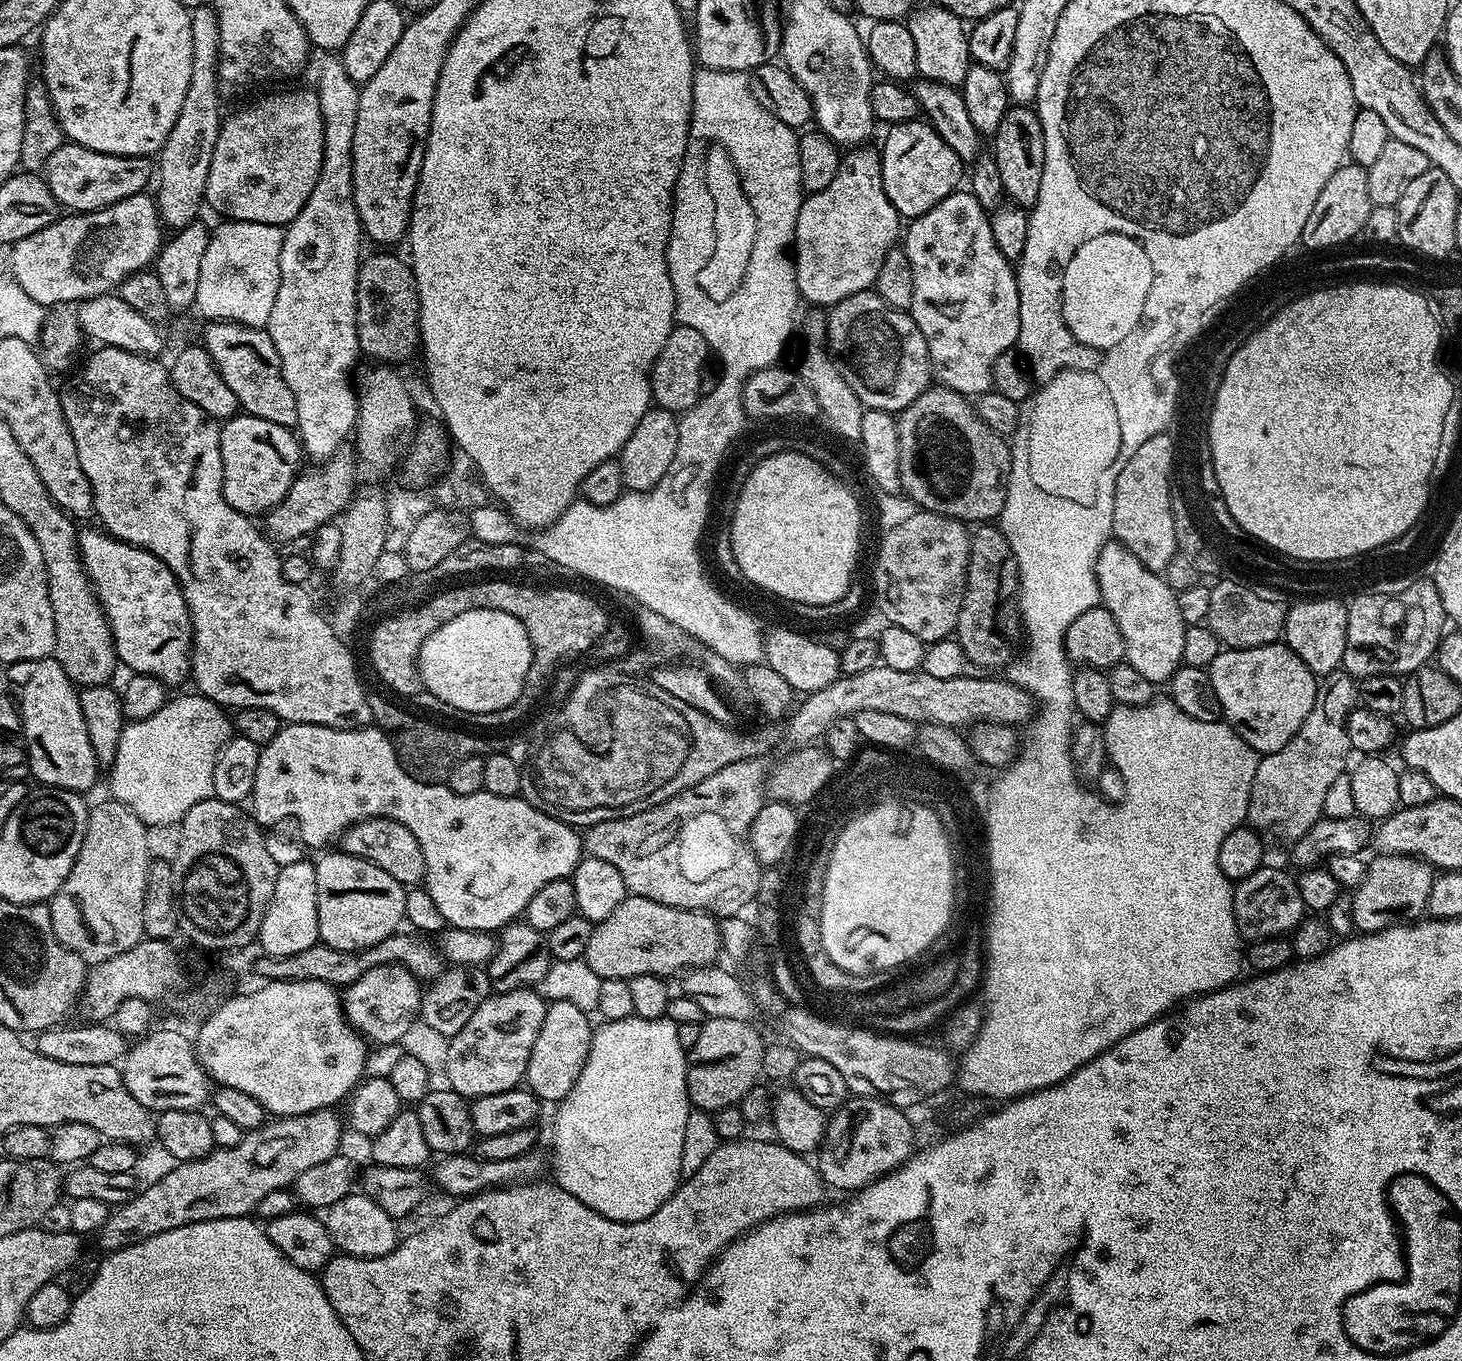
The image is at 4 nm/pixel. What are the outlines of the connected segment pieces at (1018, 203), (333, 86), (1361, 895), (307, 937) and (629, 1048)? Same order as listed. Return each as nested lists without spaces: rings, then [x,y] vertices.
[[[1009,107],[1007,114],[1002,118],[1002,126],[998,126],[990,144],[990,154],[996,160],[998,174],[1002,174],[1005,197],[1015,207],[1031,209],[1032,205],[1038,202],[1038,186],[1042,186],[1042,174],[1049,167],[1042,122],[1035,107]]]
[[[328,58],[320,68],[320,77],[316,80],[314,91],[318,98],[318,106],[322,110],[322,122],[324,123],[324,157],[322,158],[322,170],[318,174],[318,182],[314,182],[314,190],[310,190],[310,198],[306,198],[306,206],[298,210],[298,218],[294,218],[284,228],[284,241],[282,242],[282,254],[278,258],[278,270],[280,271],[280,285],[278,295],[274,297],[274,307],[270,309],[270,318],[266,330],[270,334],[270,342],[274,342],[274,350],[278,350],[278,358],[282,362],[282,378],[286,378],[286,386],[290,386],[290,394],[294,394],[294,406],[298,406],[298,418],[294,428],[298,433],[298,439],[302,445],[302,452],[312,462],[323,462],[332,459],[341,451],[344,439],[353,435],[356,427],[356,401],[358,399],[354,380],[351,380],[352,367],[356,359],[361,359],[360,343],[358,342],[358,330],[356,329],[356,287],[358,286],[358,274],[360,273],[360,240],[362,241],[362,229],[358,210],[354,206],[354,166],[352,165],[352,151],[354,150],[354,122],[358,122],[358,98],[360,88],[346,74],[343,63],[336,58]]]
[[[1373,855],[1367,861],[1362,882],[1351,893],[1353,926],[1357,933],[1381,932],[1401,922],[1412,922],[1425,915],[1430,898],[1434,869],[1416,856]]]
[[[311,859],[292,860],[281,867],[274,882],[274,894],[270,894],[270,906],[266,906],[266,914],[260,927],[259,951],[265,956],[285,956],[310,950],[310,946],[319,943],[316,866]]]
[[[635,1014],[621,1020],[610,1020],[600,1025],[593,1031],[590,1054],[586,1058],[586,1066],[582,1066],[582,1074],[578,1074],[578,1082],[566,1094],[566,1098],[555,1105],[556,1117],[552,1120],[552,1160],[550,1156],[550,1168],[556,1171],[555,1183],[562,1190],[574,1194],[578,1202],[590,1206],[598,1214],[610,1218],[614,1222],[638,1222],[642,1218],[650,1218],[662,1202],[671,1198],[681,1183],[680,1171],[684,1168],[684,1139],[688,1136],[688,1091],[686,1090],[686,1074],[688,1073],[688,1058],[682,1042],[678,1042],[678,1030],[676,1025],[667,1018],[659,1020],[647,1020]]]

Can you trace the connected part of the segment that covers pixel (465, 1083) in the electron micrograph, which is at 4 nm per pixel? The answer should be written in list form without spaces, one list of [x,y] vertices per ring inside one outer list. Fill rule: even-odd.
[[[532,986],[487,996],[482,1006],[470,1014],[470,1022],[447,1041],[448,1057],[444,1060],[448,1071],[447,1087],[465,1098],[502,1094],[521,1087],[528,1074],[530,1050],[534,1050],[547,1009],[544,997]]]

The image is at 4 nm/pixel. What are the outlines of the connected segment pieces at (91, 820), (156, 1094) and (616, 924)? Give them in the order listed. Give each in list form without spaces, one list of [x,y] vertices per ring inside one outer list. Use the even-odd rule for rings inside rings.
[[[105,798],[101,804],[93,803],[88,809],[86,834],[82,838],[78,858],[74,858],[70,874],[66,874],[62,886],[52,895],[50,901],[52,929],[58,942],[62,942],[66,950],[78,954],[78,958],[82,958],[85,965],[95,966],[106,962],[106,958],[114,958],[114,954],[122,954],[139,940],[145,939],[142,910],[150,887],[148,835],[148,825],[143,824],[138,814],[134,814],[134,810],[130,810],[122,802]]]
[[[160,1028],[137,1039],[136,1044],[127,1049],[122,1060],[122,1071],[126,1090],[142,1102],[142,1106],[153,1114],[166,1110],[200,1110],[210,1100],[210,1077],[196,1056],[191,1039],[172,1028]]]
[[[627,895],[622,902],[618,902],[618,907],[610,913],[610,918],[599,921],[593,927],[590,934],[590,942],[586,945],[585,962],[590,966],[590,970],[594,970],[594,974],[598,974],[601,980],[632,980],[636,976],[642,974],[650,974],[651,976],[663,976],[672,978],[672,975],[683,974],[693,968],[707,968],[706,962],[706,928],[704,928],[704,920],[702,920],[702,910],[690,910],[689,908],[675,908],[674,906],[666,906],[662,902],[654,902],[650,898],[642,898],[641,896]]]

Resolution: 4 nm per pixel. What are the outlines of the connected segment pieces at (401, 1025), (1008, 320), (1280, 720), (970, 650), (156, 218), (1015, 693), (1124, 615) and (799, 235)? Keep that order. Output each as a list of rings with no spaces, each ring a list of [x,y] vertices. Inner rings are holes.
[[[387,964],[386,966],[374,966],[374,970],[366,970],[362,978],[347,985],[342,992],[344,1017],[348,1023],[364,1037],[365,1041],[376,1044],[396,1044],[412,1028],[412,1023],[417,1023],[420,1015],[420,997],[422,995],[421,981],[416,979],[410,970],[406,970],[401,964]]]
[[[971,191],[951,192],[938,206],[926,210],[907,225],[902,236],[910,270],[914,270],[914,298],[910,315],[926,338],[928,360],[932,363],[935,379],[943,387],[975,398],[993,391],[992,367],[998,354],[1015,349],[1020,338],[1020,303],[1013,261],[1003,256],[994,242],[989,209],[983,208]]]
[[[1283,642],[1257,648],[1221,650],[1218,658],[1214,658],[1214,662],[1207,669],[1214,686],[1214,694],[1218,694],[1223,719],[1257,754],[1282,750],[1282,746],[1286,746],[1286,742],[1290,742],[1290,738],[1298,734],[1302,722],[1306,722],[1306,714],[1310,714],[1310,706],[1314,706],[1318,677]]]
[[[980,526],[977,532],[971,533],[970,558],[968,559],[968,573],[966,574],[966,586],[964,587],[964,597],[962,598],[962,610],[958,610],[958,622],[954,639],[960,643],[964,651],[965,661],[976,668],[1000,668],[1012,663],[1014,653],[1012,648],[996,633],[996,607],[1000,604],[1000,587],[1004,584],[1004,575],[1013,563],[1010,542],[1000,533],[999,527]]]
[[[147,191],[139,192],[97,212],[61,215],[50,226],[11,245],[10,276],[22,290],[26,290],[26,294],[30,294],[30,298],[34,298],[34,302],[45,306],[72,306],[95,296],[107,296],[115,293],[128,276],[145,271],[155,261],[162,243],[160,232],[162,225],[155,199]]]
[[[883,666],[862,670],[862,674],[842,674],[830,682],[830,686],[807,693],[801,700],[804,701],[801,704],[799,701],[791,713],[792,725],[788,728],[788,736],[796,746],[808,746],[819,741],[816,739],[828,733],[834,722],[855,717],[856,713],[866,710],[882,710],[882,714],[898,714],[898,718],[943,727],[980,719],[980,716],[996,719],[1000,724],[1024,726],[1034,712],[1032,697],[1007,678],[979,680],[971,674],[958,678],[934,678],[923,670],[907,672]]]
[[[1110,542],[1102,546],[1096,563],[1096,581],[1100,591],[1100,604],[1118,622],[1124,639],[1127,663],[1142,674],[1153,686],[1163,685],[1182,666],[1182,642],[1185,623],[1182,610],[1178,610],[1178,593],[1164,581],[1163,575],[1151,572],[1125,544]]]
[[[857,146],[845,151],[840,157],[838,174],[826,190],[809,192],[798,210],[796,238],[794,241],[794,259],[796,261],[796,285],[801,301],[807,304],[831,306],[850,298],[850,294],[867,292],[875,285],[878,269],[882,267],[888,251],[897,247],[902,236],[902,217],[898,210],[886,198],[882,182],[882,162],[880,153],[872,146]]]

